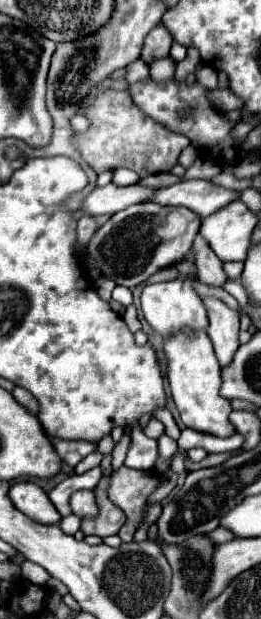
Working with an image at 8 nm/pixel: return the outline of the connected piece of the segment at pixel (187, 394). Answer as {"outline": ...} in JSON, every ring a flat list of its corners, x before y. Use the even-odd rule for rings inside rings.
{"outline":[[200,330,192,338,188,338,186,332,174,338,168,338,164,342,164,354,166,354,166,378,169,384,169,391,166,391,167,408,180,429,192,428,196,432,204,432,204,434,212,434,220,438,232,436,236,432,234,424,228,420,232,406,218,392,220,390,220,364,214,356,208,334]]}

